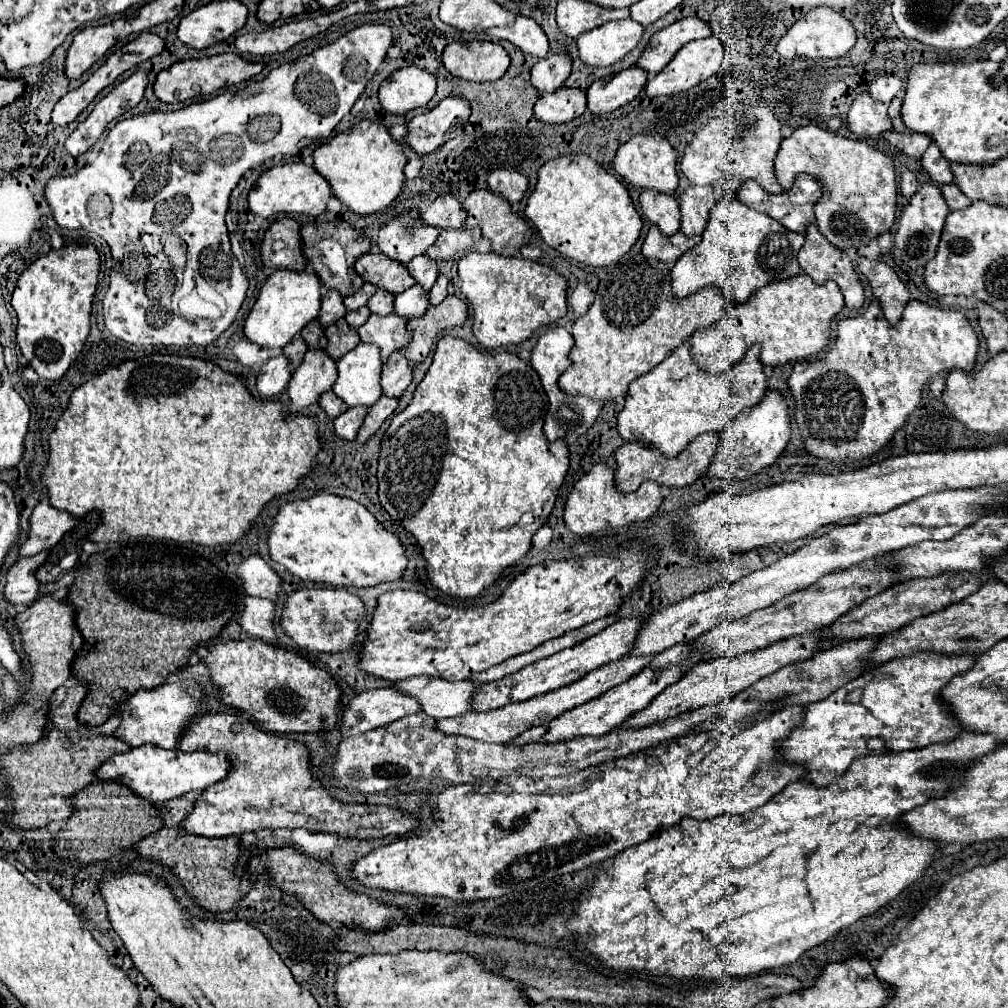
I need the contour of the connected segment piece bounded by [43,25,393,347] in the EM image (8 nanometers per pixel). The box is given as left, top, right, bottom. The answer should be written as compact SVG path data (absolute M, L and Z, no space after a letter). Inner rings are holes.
M361 25L291 65L283 63L275 67L263 81L255 81L239 93L221 93L205 103L187 105L171 113L155 111L121 119L109 129L105 145L91 165L85 165L71 177L51 179L45 185L43 195L57 225L97 233L113 253L111 285L103 299L103 313L105 327L117 339L131 345L209 345L235 321L249 281L231 253L227 237L225 213L231 191L243 173L255 165L275 155L297 155L305 145L309 147L317 139L327 139L335 125L351 111L391 45L391 27ZM171 239L181 239L173 251ZM187 273L201 275L223 297L225 311L219 319L183 319L173 295Z

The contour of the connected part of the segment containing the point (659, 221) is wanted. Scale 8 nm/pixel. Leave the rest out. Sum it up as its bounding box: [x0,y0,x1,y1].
[639,191,679,237]

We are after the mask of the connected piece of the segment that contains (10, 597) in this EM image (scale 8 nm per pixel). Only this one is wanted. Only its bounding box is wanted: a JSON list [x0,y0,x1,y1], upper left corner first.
[3,551,47,605]

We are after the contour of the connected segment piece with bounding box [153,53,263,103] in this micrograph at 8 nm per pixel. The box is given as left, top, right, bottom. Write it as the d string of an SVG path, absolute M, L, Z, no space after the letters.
M223 53L223 55L213 55L213 57L203 57L203 59L191 59L191 61L179 61L171 65L169 69L163 69L157 75L157 81L153 85L155 97L163 103L177 103L177 101L187 101L193 99L197 93L193 90L193 85L199 85L201 93L215 93L223 87L237 85L243 81L249 81L263 69L263 63L251 63L237 53Z

